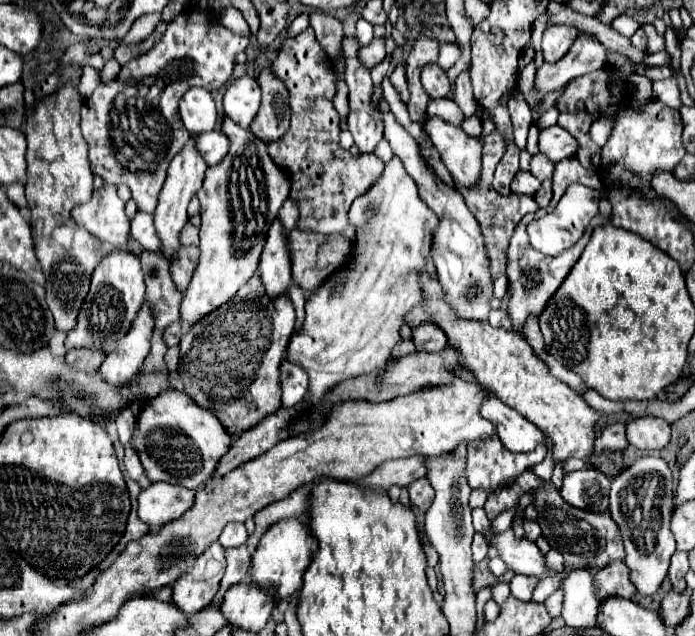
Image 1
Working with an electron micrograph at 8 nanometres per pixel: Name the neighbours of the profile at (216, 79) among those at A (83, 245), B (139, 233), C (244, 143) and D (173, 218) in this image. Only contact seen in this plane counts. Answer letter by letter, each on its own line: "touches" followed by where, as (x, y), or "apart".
A: touches (84, 139)
B: touches (145, 212)
C: apart
D: touches (166, 174)

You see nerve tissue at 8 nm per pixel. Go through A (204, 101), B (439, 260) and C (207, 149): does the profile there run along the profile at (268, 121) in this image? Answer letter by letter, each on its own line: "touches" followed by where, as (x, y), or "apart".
A: apart
B: apart
C: apart

